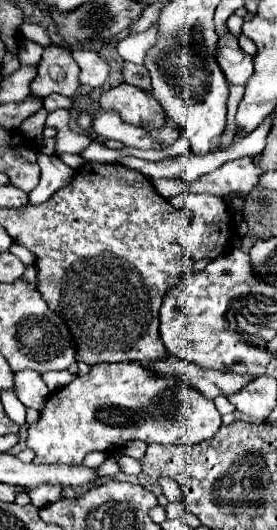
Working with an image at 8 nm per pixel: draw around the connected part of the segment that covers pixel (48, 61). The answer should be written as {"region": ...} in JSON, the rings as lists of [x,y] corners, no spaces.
{"region":[[[52,44],[44,50],[38,74],[30,84],[30,94],[44,100],[50,94],[74,96],[78,92],[78,64],[74,64],[72,50],[60,44]]]}

